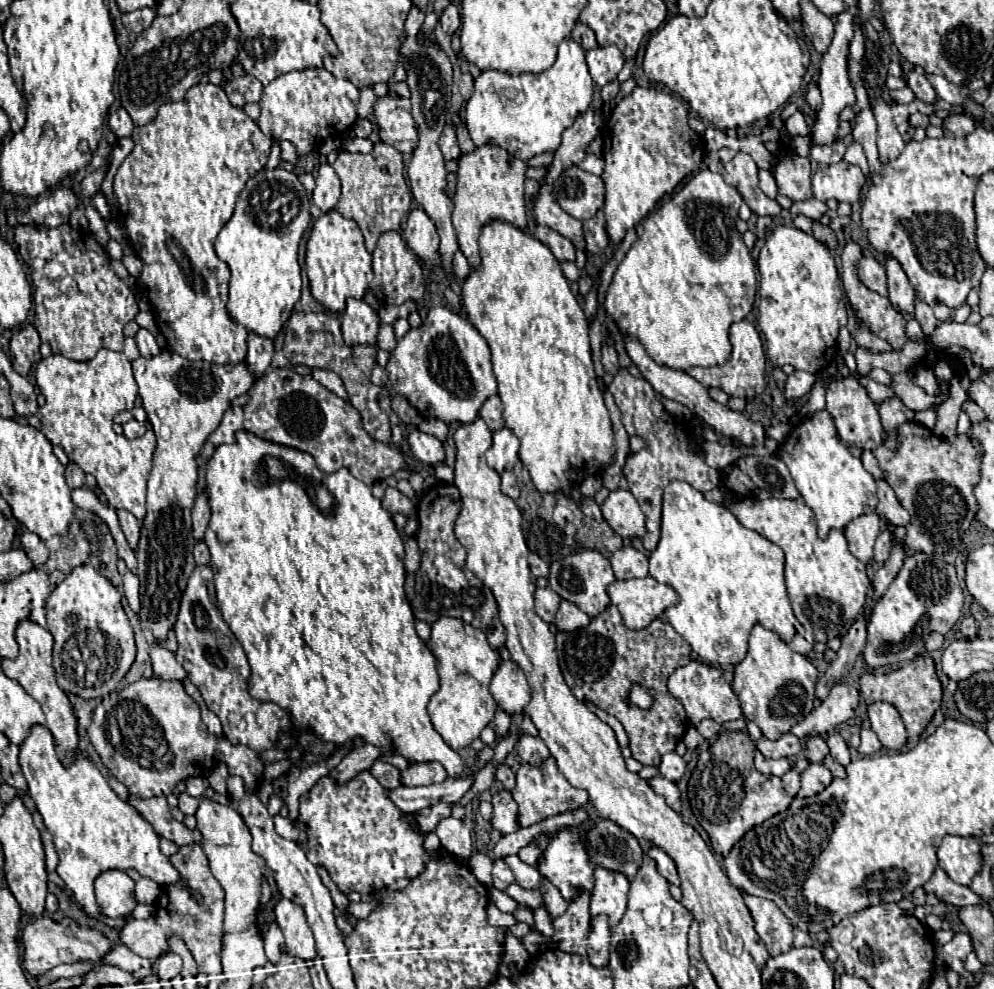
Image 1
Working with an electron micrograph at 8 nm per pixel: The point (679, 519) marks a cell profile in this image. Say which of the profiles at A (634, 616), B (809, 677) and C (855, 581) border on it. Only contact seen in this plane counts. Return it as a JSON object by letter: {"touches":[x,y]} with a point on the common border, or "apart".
{"A":{"touches":[671,588]},"B":{"touches":[749,635]},"C":{"touches":[784,560]}}

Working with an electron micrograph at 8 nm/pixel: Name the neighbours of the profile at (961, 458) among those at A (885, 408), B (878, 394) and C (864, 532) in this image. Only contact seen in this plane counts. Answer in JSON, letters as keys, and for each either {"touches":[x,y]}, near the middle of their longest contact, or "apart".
{"A":{"touches":[897,437]},"B":"apart","C":"apart"}

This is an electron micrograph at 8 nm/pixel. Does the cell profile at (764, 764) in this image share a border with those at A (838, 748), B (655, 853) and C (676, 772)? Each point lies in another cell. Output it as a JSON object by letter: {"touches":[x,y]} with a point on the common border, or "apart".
{"A":"apart","B":"apart","C":"apart"}

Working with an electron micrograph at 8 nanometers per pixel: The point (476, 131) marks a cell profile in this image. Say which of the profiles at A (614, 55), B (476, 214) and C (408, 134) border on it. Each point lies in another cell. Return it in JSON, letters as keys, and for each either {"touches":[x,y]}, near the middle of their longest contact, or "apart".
{"A":{"touches":[588,70]},"B":{"touches":[505,150]},"C":"apart"}

